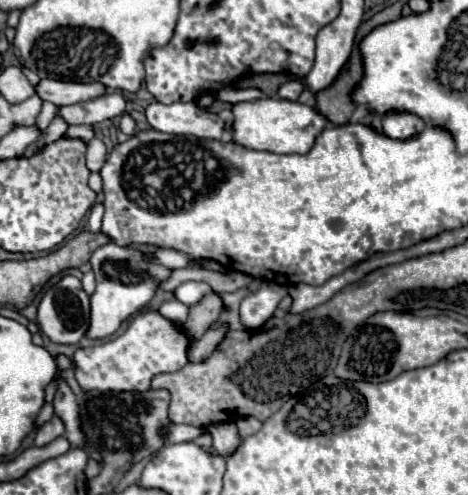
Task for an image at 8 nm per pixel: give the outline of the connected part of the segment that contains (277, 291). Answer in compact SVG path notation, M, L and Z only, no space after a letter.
M264 282L258 292L248 294L240 304L240 322L246 328L260 328L268 318L272 318L278 302L286 296L286 288L274 282Z

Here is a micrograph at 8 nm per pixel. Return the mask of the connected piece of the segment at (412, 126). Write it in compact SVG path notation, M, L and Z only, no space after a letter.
M390 110L382 116L382 128L384 128L386 136L406 140L406 138L412 138L418 132L422 132L426 128L426 122L416 114Z

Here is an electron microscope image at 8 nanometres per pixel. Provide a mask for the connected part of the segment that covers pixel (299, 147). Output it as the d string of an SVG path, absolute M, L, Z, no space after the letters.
M262 98L256 102L240 102L234 106L234 140L250 150L266 150L274 154L306 154L314 146L318 134L328 120L316 108L276 98Z

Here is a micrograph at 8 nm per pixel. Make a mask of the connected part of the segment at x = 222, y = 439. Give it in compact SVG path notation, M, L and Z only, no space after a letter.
M222 422L208 426L208 432L212 436L212 448L210 452L216 456L232 456L242 446L242 436L238 434L238 428L234 422Z

